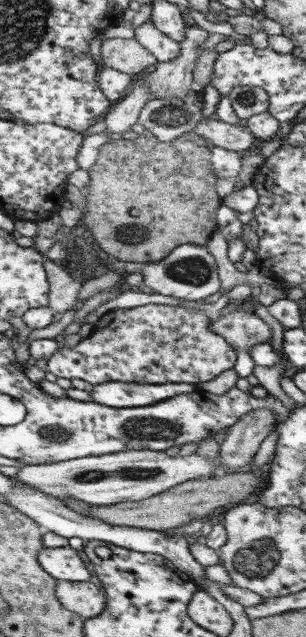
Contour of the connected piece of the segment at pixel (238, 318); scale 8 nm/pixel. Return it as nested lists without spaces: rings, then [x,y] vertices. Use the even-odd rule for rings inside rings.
[[[238,303],[238,309],[229,315],[210,321],[210,330],[225,338],[236,348],[238,354],[235,371],[239,377],[249,377],[256,363],[252,356],[252,347],[259,342],[270,342],[273,329],[247,308],[249,303]]]

